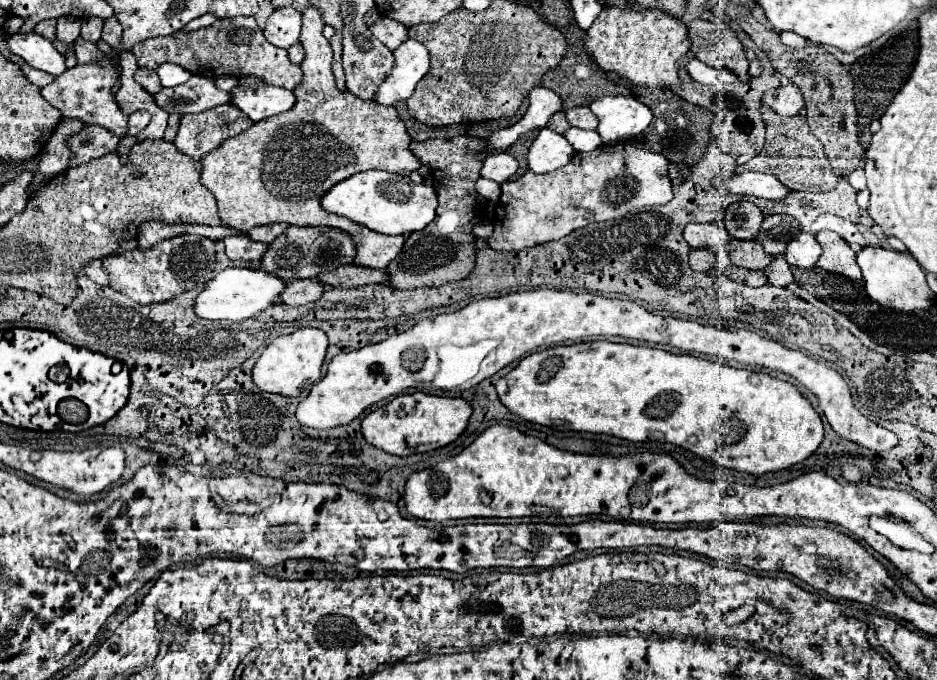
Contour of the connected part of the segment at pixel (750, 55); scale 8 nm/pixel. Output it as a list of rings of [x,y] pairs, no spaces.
[[[746,50],[746,58],[748,58],[748,62],[750,62],[748,74],[750,74],[750,76],[760,76],[760,74],[762,74],[762,62],[760,62],[760,58],[756,56],[756,52],[754,52],[754,50]]]

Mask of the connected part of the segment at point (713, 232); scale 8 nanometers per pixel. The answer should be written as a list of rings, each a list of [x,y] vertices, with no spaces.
[[[722,220],[710,224],[688,224],[684,238],[692,248],[718,248],[730,242],[730,234]]]

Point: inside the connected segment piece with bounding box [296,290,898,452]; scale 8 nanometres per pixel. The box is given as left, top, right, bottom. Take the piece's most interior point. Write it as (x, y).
(523, 321)

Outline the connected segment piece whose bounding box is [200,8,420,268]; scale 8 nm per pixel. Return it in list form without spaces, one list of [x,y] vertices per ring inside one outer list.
[[[308,8],[302,14],[302,34],[300,44],[306,50],[306,56],[300,64],[302,68],[302,82],[296,88],[296,104],[278,116],[270,116],[266,120],[260,120],[252,124],[248,130],[240,132],[238,136],[232,136],[224,140],[214,152],[204,156],[200,160],[202,184],[216,196],[218,202],[218,214],[222,224],[238,228],[238,230],[250,230],[260,224],[274,224],[274,222],[286,222],[296,226],[334,226],[342,228],[348,234],[352,234],[356,242],[356,260],[354,264],[360,266],[372,266],[372,268],[386,268],[396,254],[400,254],[406,238],[404,236],[384,236],[378,232],[372,232],[360,224],[354,224],[348,218],[342,218],[338,214],[330,214],[322,210],[320,198],[326,194],[330,186],[334,186],[340,180],[346,180],[352,174],[364,172],[364,170],[386,170],[386,172],[398,172],[408,174],[412,170],[420,168],[420,162],[410,152],[410,136],[400,122],[396,110],[392,106],[382,106],[378,102],[364,102],[352,92],[340,92],[334,82],[334,74],[330,68],[332,62],[332,46],[322,36],[322,16],[316,8]]]

